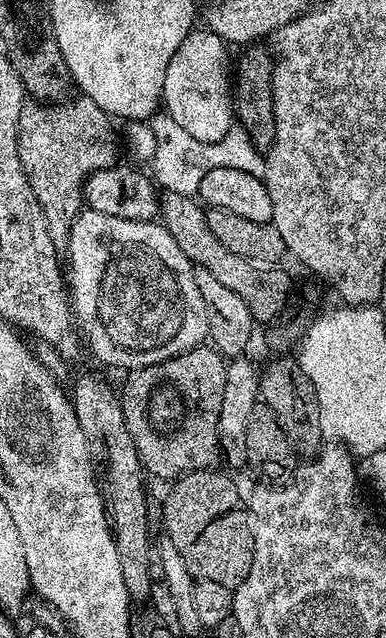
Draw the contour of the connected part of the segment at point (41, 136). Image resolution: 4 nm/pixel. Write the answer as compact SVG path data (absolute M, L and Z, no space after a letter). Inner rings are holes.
M82 95L72 96L62 103L31 103L23 110L19 120L19 158L33 187L33 195L37 195L41 211L45 211L45 223L49 223L49 237L60 251L66 250L73 223L85 208L83 184L98 169L109 169L120 160L117 129L115 133L111 124L112 118L105 111L101 111L101 107L93 103L93 99Z

